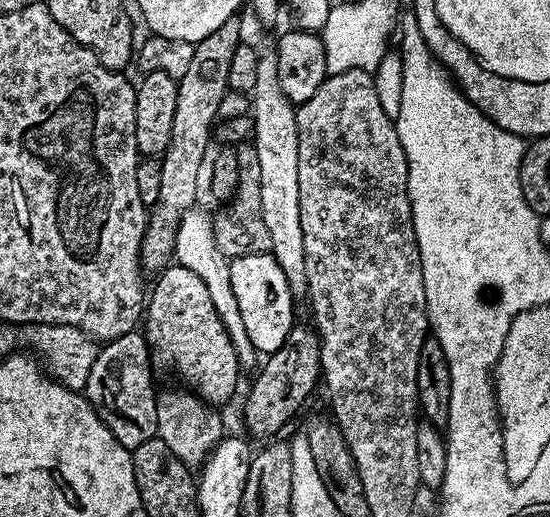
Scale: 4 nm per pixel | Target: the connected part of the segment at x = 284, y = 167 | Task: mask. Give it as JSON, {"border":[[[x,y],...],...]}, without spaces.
{"border":[[[263,51],[256,66],[256,86],[252,93],[252,117],[254,132],[252,146],[260,158],[260,210],[264,210],[264,223],[272,237],[269,253],[280,262],[284,278],[288,278],[290,290],[295,294],[306,291],[306,267],[304,266],[304,230],[300,230],[300,138],[295,105],[280,90],[280,78],[276,70],[276,55]]]}

